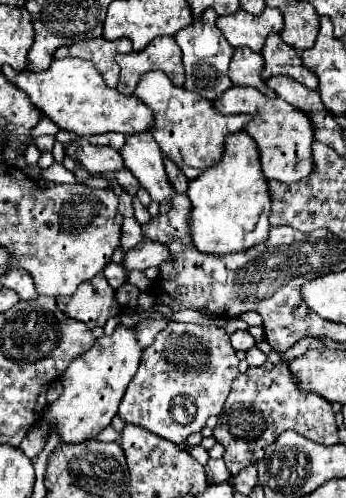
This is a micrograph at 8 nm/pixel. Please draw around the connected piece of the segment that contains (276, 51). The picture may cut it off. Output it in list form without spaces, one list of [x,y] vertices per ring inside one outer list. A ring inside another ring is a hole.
[[[278,33],[266,39],[262,57],[266,61],[262,79],[270,79],[274,75],[288,75],[298,83],[306,85],[308,89],[318,89],[318,77],[308,67],[302,67],[302,59],[298,57],[298,51],[286,45]]]

